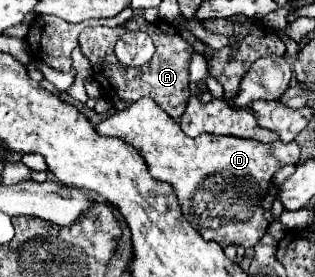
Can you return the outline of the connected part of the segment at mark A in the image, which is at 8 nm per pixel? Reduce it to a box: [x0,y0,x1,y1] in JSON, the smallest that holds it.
[80,20,192,120]

